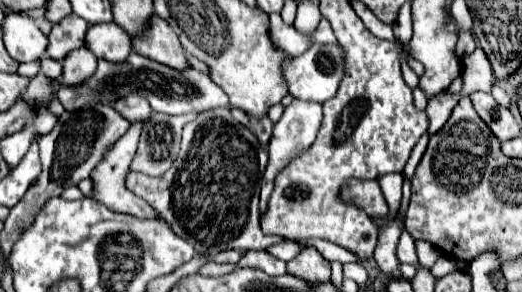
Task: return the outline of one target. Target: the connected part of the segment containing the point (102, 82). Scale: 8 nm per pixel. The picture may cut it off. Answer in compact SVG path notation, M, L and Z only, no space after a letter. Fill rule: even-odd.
M131 53L129 59L121 63L109 63L109 61L99 59L97 73L87 83L79 87L61 85L57 97L67 111L77 111L85 105L95 105L95 103L113 105L113 101L129 93L139 93L141 97L147 97L153 111L163 111L169 115L181 115L181 113L191 113L191 111L203 113L203 111L211 111L217 107L231 107L223 89L215 85L211 77L207 77L205 73L191 69L191 67L177 71L167 65L155 63L153 59L147 59L139 53Z

